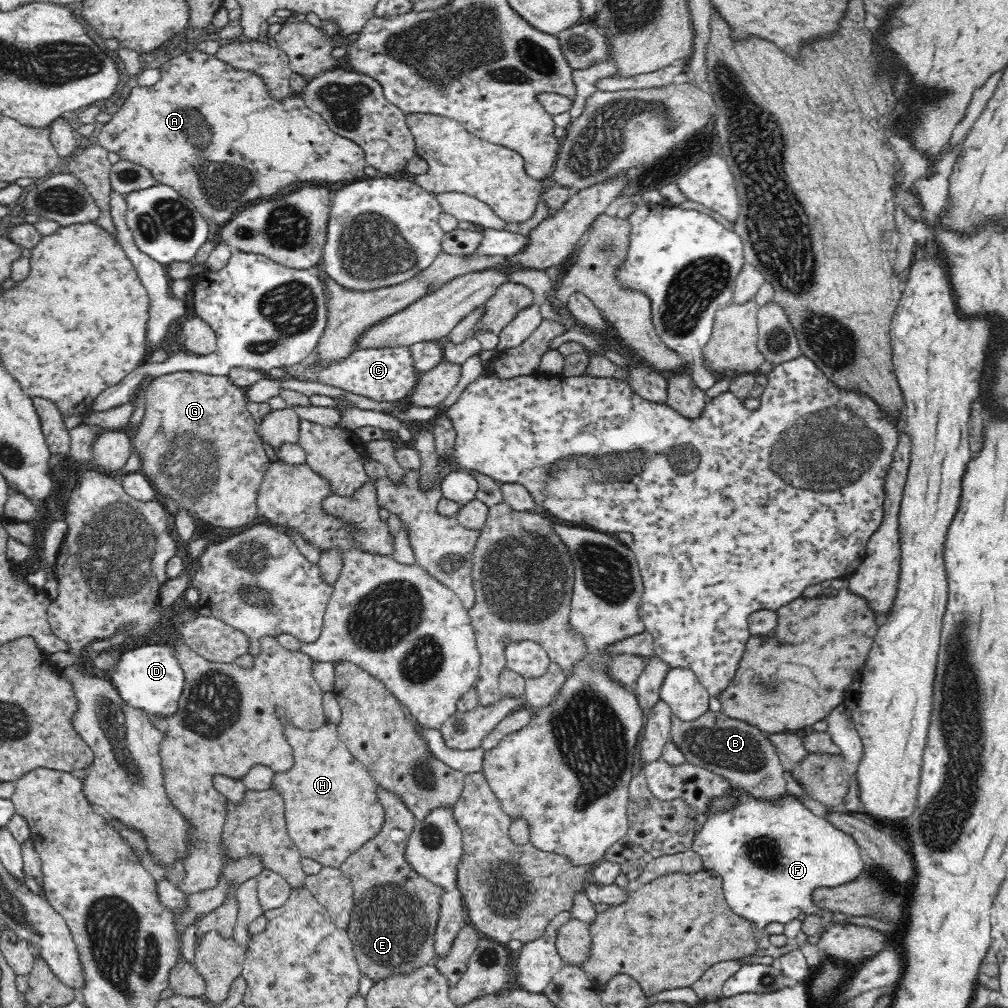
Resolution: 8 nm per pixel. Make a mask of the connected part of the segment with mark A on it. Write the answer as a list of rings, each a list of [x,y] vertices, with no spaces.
[[[198,50],[183,53],[169,59],[160,66],[159,70],[162,77],[154,86],[144,87],[133,83],[129,86],[125,94],[126,100],[120,109],[111,116],[111,120],[108,123],[99,125],[100,133],[97,136],[97,143],[106,151],[116,152],[122,160],[144,166],[152,173],[158,183],[166,183],[184,198],[191,200],[198,208],[199,214],[208,221],[223,225],[232,220],[243,202],[246,204],[250,200],[268,199],[276,195],[282,195],[284,188],[286,188],[287,192],[290,188],[296,188],[296,186],[306,183],[311,185],[324,184],[334,188],[336,182],[354,180],[354,178],[364,176],[364,168],[369,166],[365,159],[363,148],[359,144],[352,142],[352,140],[336,134],[318,113],[307,107],[302,96],[288,94],[282,100],[274,100],[268,94],[266,83],[256,73],[234,69],[231,64],[220,60],[218,56],[202,53]]]

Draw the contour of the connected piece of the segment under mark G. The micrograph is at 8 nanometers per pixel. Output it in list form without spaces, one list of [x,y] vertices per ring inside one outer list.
[[[178,371],[153,377],[144,394],[144,418],[132,438],[132,445],[142,464],[139,472],[148,478],[160,500],[170,498],[192,516],[218,527],[248,527],[259,522],[257,497],[270,458],[264,451],[262,439],[256,433],[258,427],[246,407],[245,388],[236,386],[229,375],[185,374]]]

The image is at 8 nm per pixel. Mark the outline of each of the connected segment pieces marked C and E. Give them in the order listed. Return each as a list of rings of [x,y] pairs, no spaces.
[[[409,346],[356,349],[344,361],[339,360],[325,367],[312,363],[305,368],[304,374],[310,382],[319,381],[336,386],[378,402],[398,401],[410,396],[420,376],[415,370]]]
[[[379,789],[378,801],[384,807],[384,824],[376,836],[364,843],[341,864],[341,871],[353,884],[355,908],[347,934],[353,942],[361,973],[374,982],[393,975],[408,975],[436,960],[435,930],[440,916],[440,896],[443,891],[430,880],[420,876],[405,859],[405,850],[411,832],[418,822],[406,803],[394,791]]]

